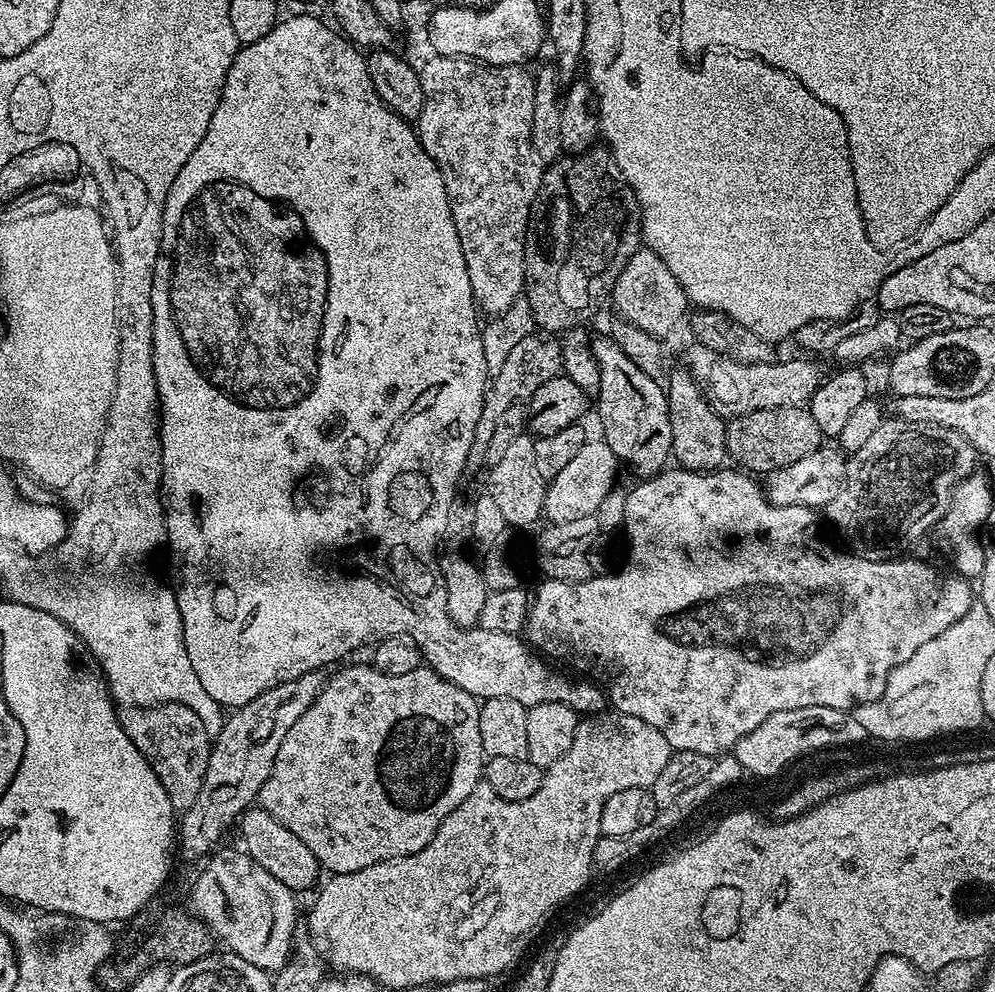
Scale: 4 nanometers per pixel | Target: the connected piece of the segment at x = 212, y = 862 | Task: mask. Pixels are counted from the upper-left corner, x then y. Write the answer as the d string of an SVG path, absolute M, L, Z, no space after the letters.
M217 849L203 863L204 870L195 880L190 892L189 911L203 921L219 941L222 940L229 953L246 959L246 962L258 966L259 969L275 972L291 955L293 930L298 923L295 893L262 868L244 850L222 849Z

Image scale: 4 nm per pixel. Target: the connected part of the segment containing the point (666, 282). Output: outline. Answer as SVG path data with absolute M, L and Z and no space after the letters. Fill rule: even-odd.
M642 246L642 254L633 254L619 275L610 297L619 317L658 337L665 345L683 353L696 343L690 321L688 296L664 260L652 248ZM672 347L672 348L671 348Z

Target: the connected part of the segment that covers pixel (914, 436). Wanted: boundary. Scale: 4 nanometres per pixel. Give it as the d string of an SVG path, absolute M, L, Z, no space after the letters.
M886 418L874 430L874 434L862 450L851 453L844 465L844 482L838 494L822 509L822 516L844 535L844 540L855 555L868 560L890 560L901 555L907 544L920 540L928 531L935 529L944 511L948 509L948 497L958 481L977 471L978 453L970 442L954 430L934 426L926 422L910 422Z

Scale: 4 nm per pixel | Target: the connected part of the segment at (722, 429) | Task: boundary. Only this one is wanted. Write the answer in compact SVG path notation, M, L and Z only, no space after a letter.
M669 371L666 376L670 434L672 435L671 459L690 472L714 472L725 467L728 455L728 429L723 415L709 402L696 384L692 373Z

